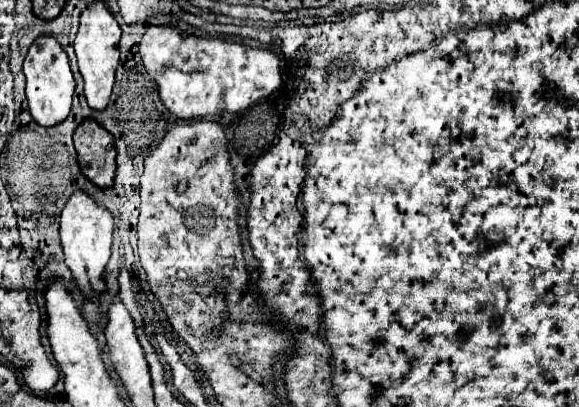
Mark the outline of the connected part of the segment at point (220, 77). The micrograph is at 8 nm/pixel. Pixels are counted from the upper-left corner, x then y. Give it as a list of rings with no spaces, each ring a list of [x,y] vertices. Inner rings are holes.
[[[150,25],[140,41],[140,57],[144,69],[158,83],[158,95],[164,107],[178,119],[194,119],[208,117],[218,113],[238,113],[246,107],[254,105],[258,99],[268,97],[282,85],[280,75],[280,59],[276,53],[266,49],[250,49],[238,43],[228,43],[222,39],[204,39],[194,35],[182,35],[172,27],[156,27]]]

